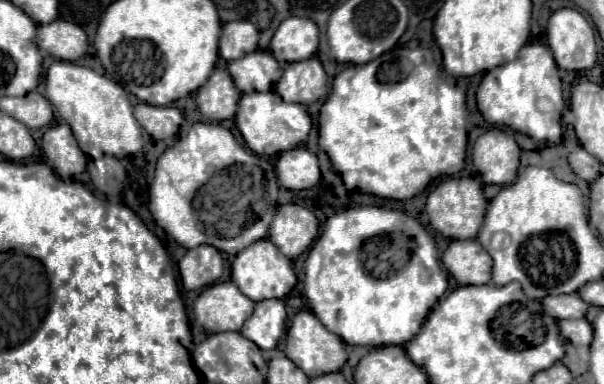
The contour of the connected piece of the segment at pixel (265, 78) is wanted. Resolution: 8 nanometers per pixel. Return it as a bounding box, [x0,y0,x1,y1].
[228,50,282,92]

